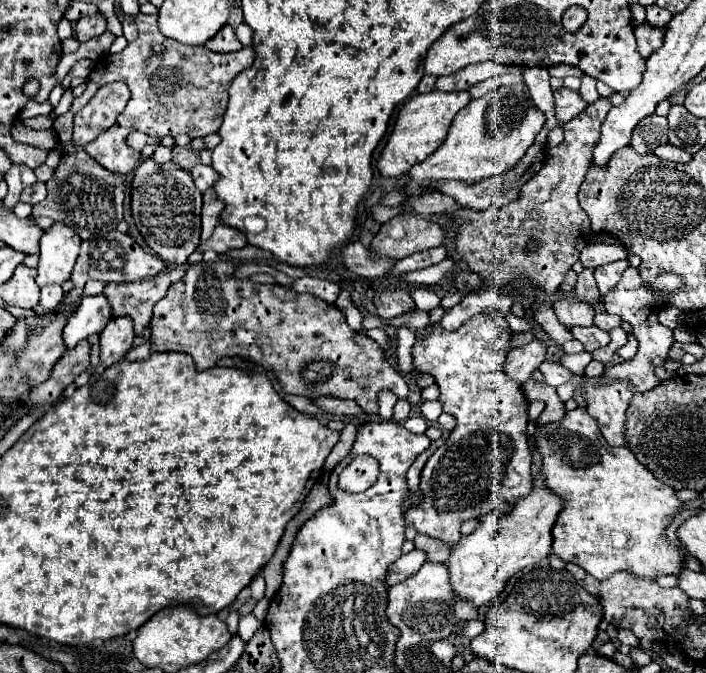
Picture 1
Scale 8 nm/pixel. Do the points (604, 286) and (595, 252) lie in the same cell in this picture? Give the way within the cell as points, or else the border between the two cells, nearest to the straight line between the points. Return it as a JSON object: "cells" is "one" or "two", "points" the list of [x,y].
{"cells":"two","points":[[594,270],[597,267],[600,267],[601,265],[627,258]]}

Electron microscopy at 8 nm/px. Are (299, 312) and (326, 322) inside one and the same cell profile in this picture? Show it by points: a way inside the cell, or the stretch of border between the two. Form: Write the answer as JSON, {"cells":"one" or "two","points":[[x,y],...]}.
{"cells":"one","points":[[313,309]]}

